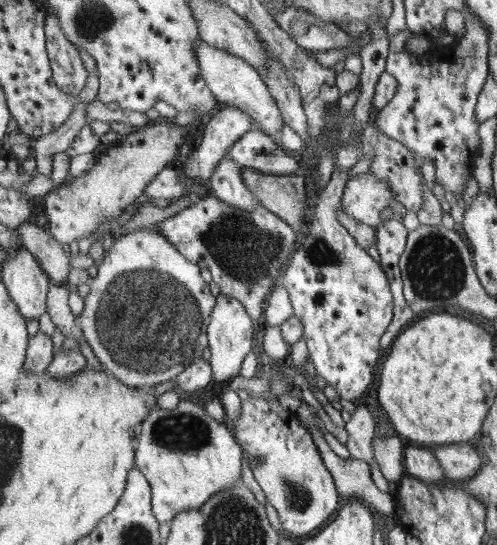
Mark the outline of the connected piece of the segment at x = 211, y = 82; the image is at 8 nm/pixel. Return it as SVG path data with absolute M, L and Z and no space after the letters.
M205 41L197 45L196 54L204 80L216 95L221 106L235 106L245 110L253 116L256 128L279 140L285 125L284 115L276 99L273 99L272 92L269 91L268 84L265 83L260 71L247 63L245 59Z

